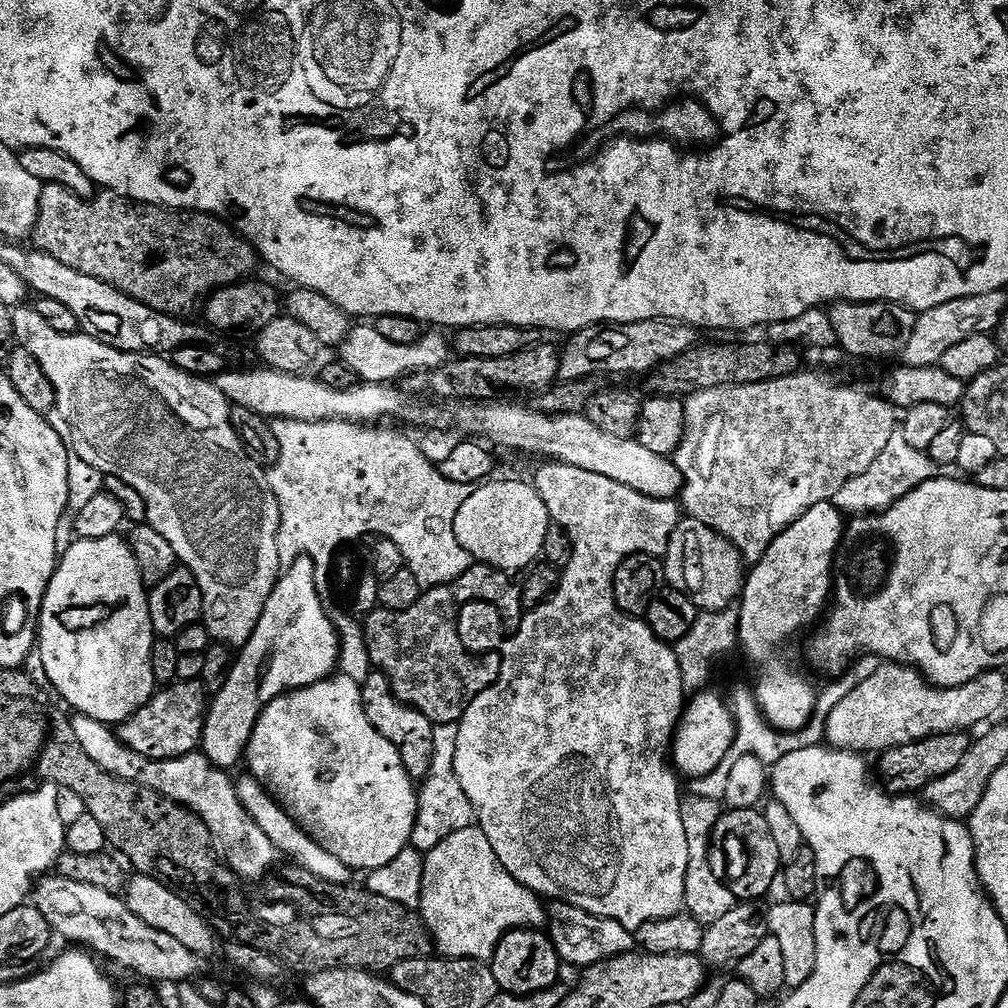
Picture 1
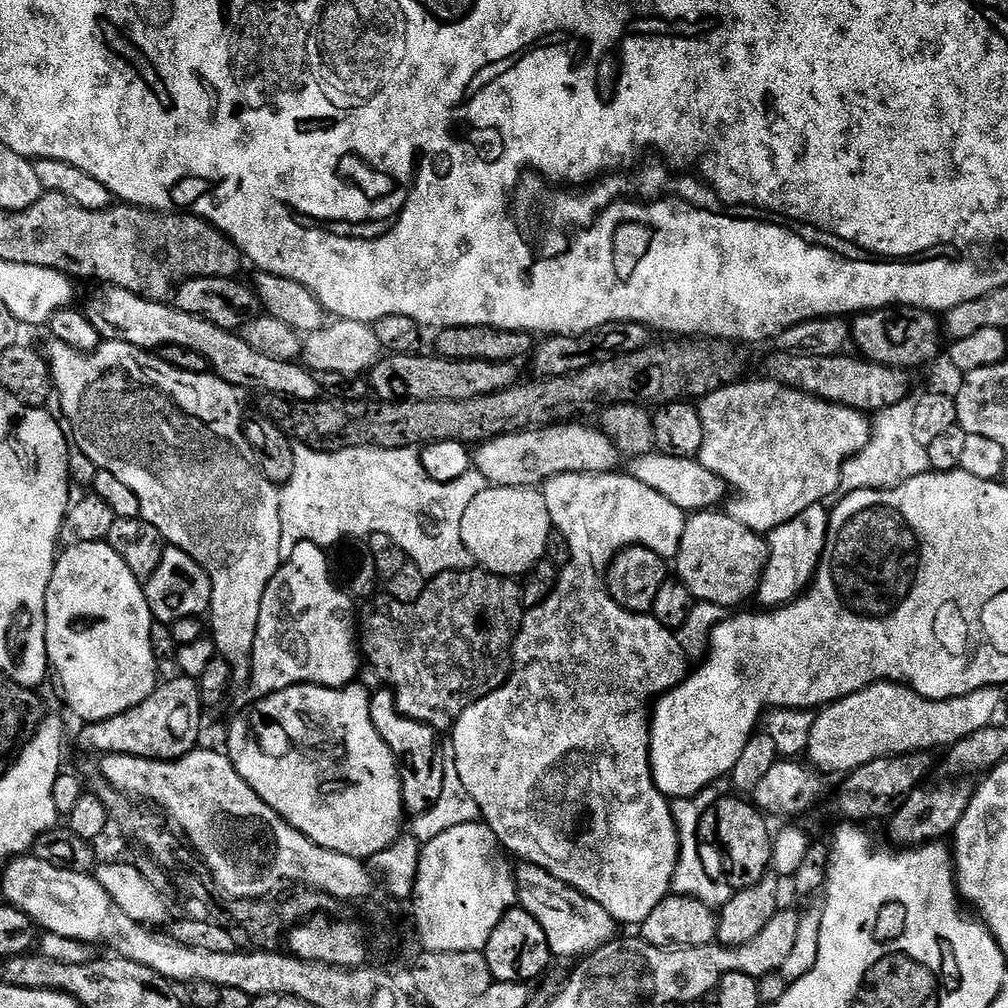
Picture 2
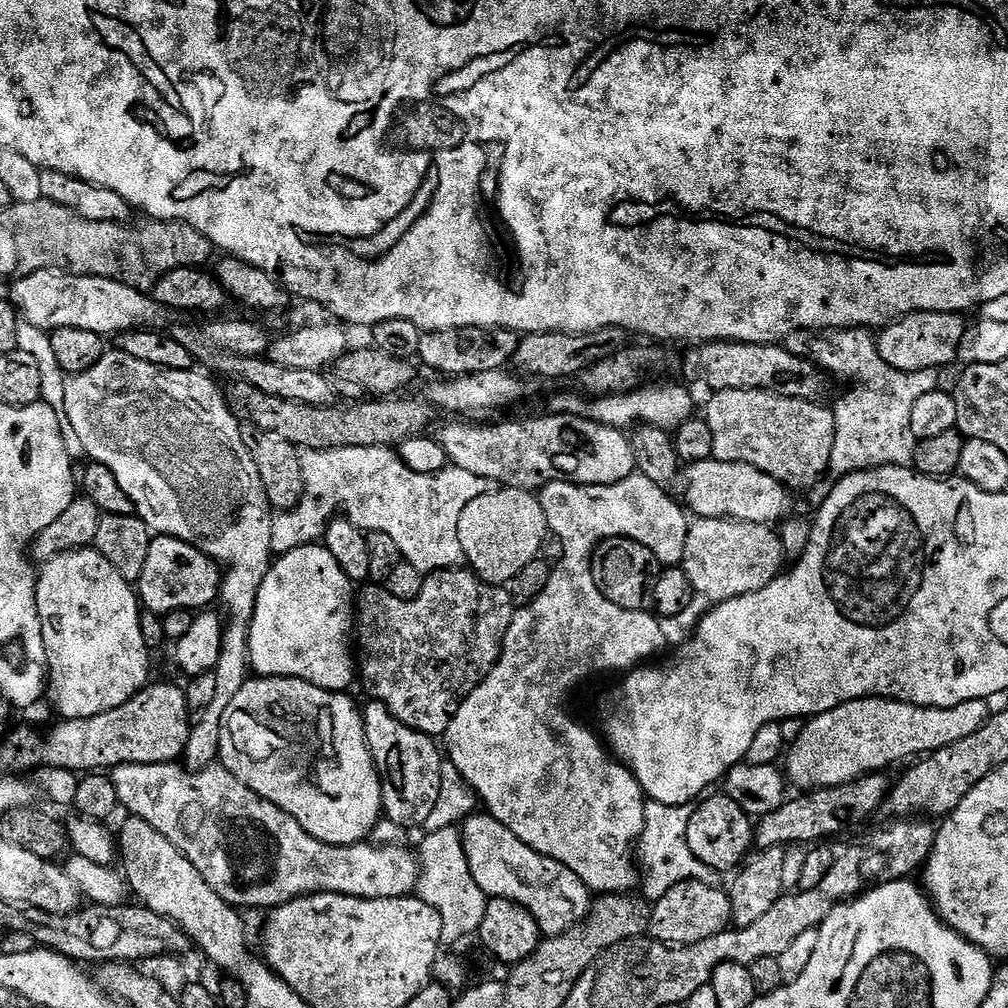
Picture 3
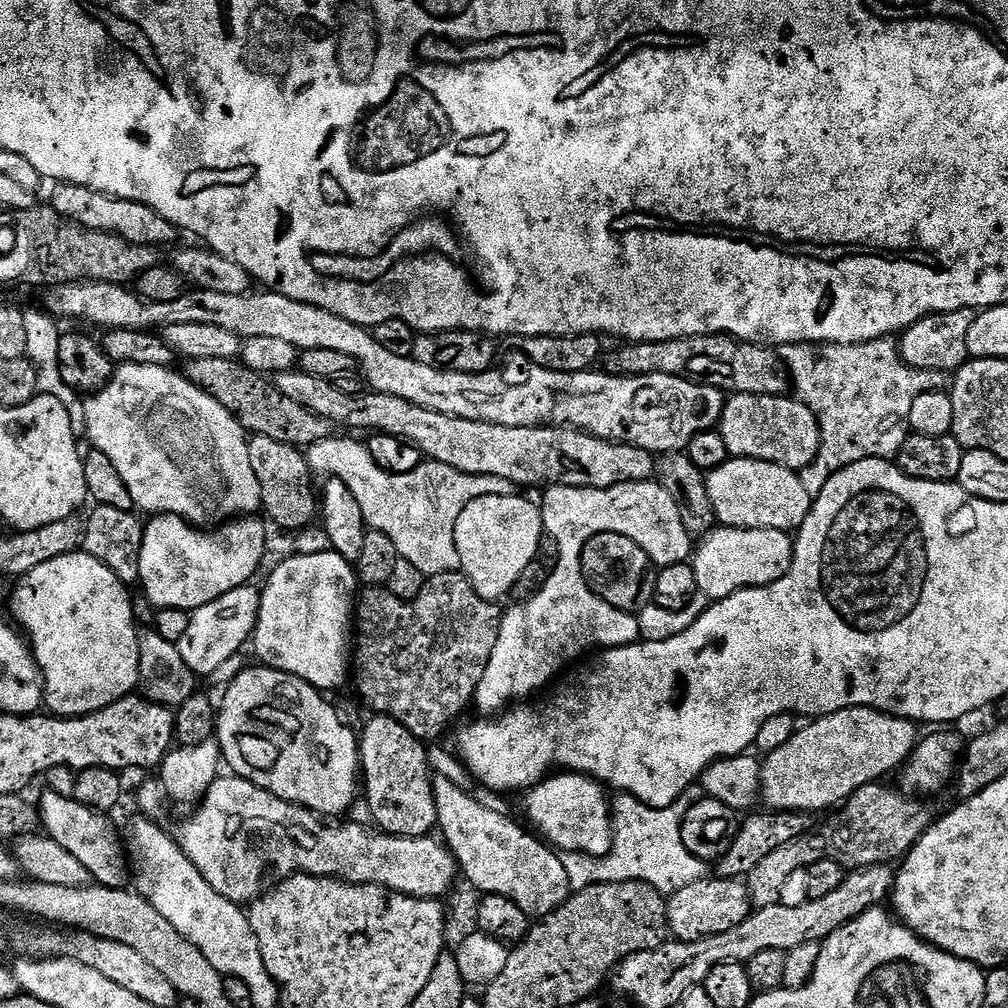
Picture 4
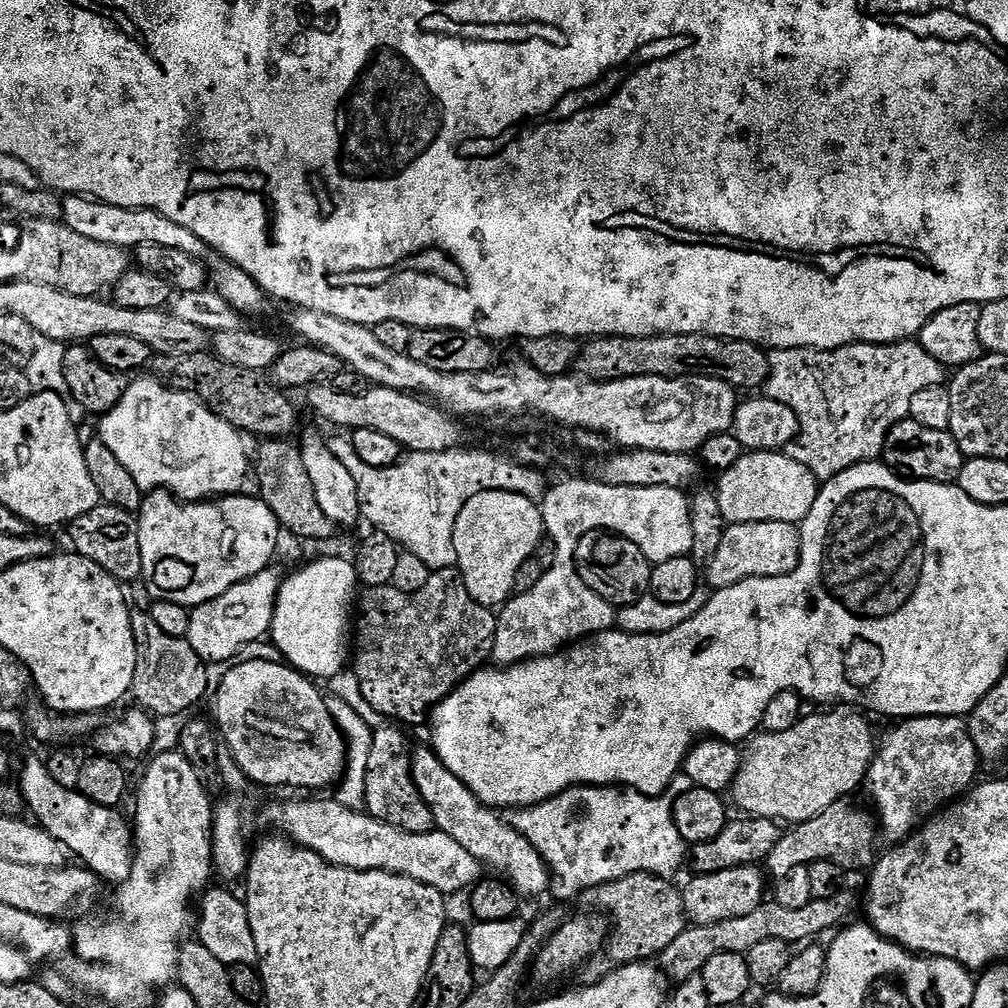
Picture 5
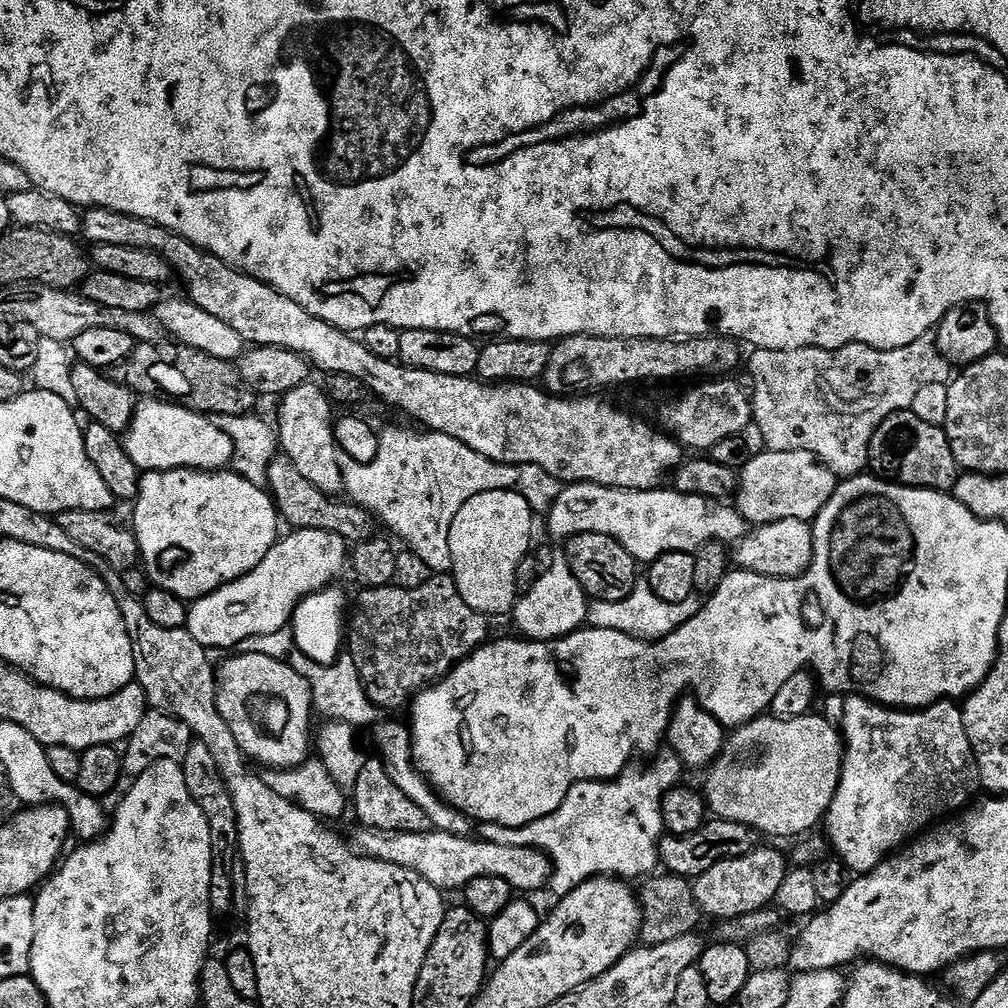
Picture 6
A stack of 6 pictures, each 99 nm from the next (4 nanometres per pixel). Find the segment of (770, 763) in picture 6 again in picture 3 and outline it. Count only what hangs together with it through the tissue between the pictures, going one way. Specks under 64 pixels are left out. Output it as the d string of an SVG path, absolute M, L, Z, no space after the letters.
M871 696L870 698L862 698L854 702L846 702L842 706L838 706L834 710L830 710L821 716L811 717L801 727L800 733L796 740L791 741L790 747L786 752L786 761L788 760L788 768L786 767L786 780L789 785L792 784L796 790L815 790L818 788L833 788L834 786L842 786L846 782L854 782L860 776L869 776L872 772L884 772L888 770L891 764L896 764L899 760L904 760L907 756L911 758L923 758L931 753L948 748L954 742L962 742L962 738L970 738L970 734L974 734L978 729L988 721L990 715L989 701L986 700L971 700L970 702L962 702L962 706L950 706L949 708L923 708L922 706L914 706L906 702L898 702L897 700L887 700L881 696Z

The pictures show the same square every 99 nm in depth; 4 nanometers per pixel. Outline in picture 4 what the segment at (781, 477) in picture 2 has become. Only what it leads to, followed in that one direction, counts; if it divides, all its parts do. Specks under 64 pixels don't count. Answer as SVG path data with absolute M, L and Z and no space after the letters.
M738 392L724 402L718 430L726 438L729 457L766 460L787 468L804 470L815 460L820 449L820 427L816 415L791 395L763 396Z

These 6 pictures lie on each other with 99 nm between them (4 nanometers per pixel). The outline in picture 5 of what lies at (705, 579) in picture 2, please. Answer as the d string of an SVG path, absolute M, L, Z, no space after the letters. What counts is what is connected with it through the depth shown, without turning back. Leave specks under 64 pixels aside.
M786 522L728 524L714 558L710 558L706 565L707 587L719 590L734 586L740 580L790 574L800 564L801 535L801 529L797 525Z

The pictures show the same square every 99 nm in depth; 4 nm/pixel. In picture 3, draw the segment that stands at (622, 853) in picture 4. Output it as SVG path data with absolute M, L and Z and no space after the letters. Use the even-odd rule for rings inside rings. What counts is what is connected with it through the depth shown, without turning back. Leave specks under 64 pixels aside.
M649 801L645 805L644 833L641 834L638 845L638 862L643 872L642 888L644 884L645 892L643 892L643 895L649 901L654 902L658 898L662 898L662 894L666 894L666 890L678 886L678 882L686 882L687 880L697 880L706 886L714 886L715 888L721 887L721 873L715 872L713 868L706 866L702 862L698 862L698 858L694 858L694 854L690 854L690 846L684 840L683 836L686 834L690 818L694 816L695 809L695 803L679 804L678 807L674 807L666 806L665 803ZM655 819L668 824L677 824L676 836L663 836L654 826Z

